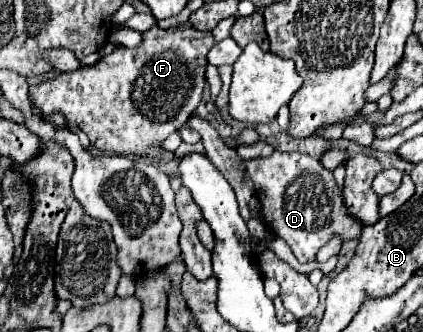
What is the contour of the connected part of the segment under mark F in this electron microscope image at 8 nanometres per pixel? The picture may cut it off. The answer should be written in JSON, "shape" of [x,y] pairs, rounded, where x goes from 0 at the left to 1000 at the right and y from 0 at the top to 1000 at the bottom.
{"shape":[[[364,75],[336,99],[331,142],[279,142],[222,202],[184,202],[128,244],[71,262],[71,292],[104,346],[147,334],[156,364],[180,370],[236,455],[322,461],[402,485],[411,467],[378,449],[378,431],[426,389],[468,322],[487,250],[487,166],[501,136],[506,111],[496,93],[454,81],[388,93]]]}

